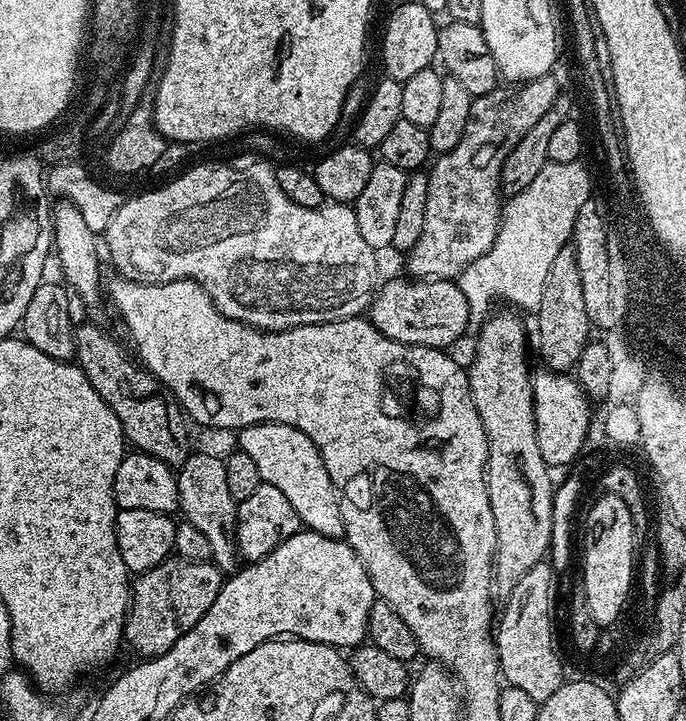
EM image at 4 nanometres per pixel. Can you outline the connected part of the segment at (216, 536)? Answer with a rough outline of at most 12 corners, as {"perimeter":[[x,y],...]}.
{"perimeter":[[193,451],[176,472],[183,519],[210,541],[211,563],[237,571],[238,501],[224,460]]}

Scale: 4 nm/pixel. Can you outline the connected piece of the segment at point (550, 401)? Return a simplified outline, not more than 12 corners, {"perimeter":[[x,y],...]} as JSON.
{"perimeter":[[571,375],[532,378],[538,450],[568,464],[588,436],[590,397]]}

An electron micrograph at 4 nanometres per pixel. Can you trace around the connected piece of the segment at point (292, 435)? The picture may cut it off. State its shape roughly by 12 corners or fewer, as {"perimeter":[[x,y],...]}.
{"perimeter":[[289,424],[239,429],[263,483],[305,529],[343,537],[340,496],[310,437]]}

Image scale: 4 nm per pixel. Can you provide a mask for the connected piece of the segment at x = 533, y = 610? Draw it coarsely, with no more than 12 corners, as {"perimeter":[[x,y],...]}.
{"perimeter":[[535,564],[494,628],[504,684],[543,702],[565,683],[557,573]]}

